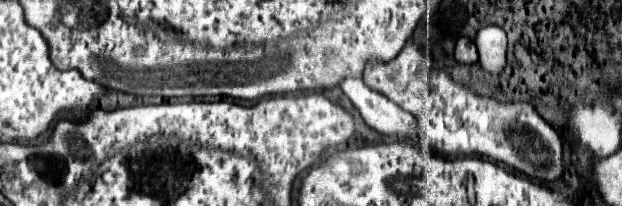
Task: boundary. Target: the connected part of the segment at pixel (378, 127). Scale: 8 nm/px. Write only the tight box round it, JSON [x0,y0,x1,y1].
[340,76,416,136]

